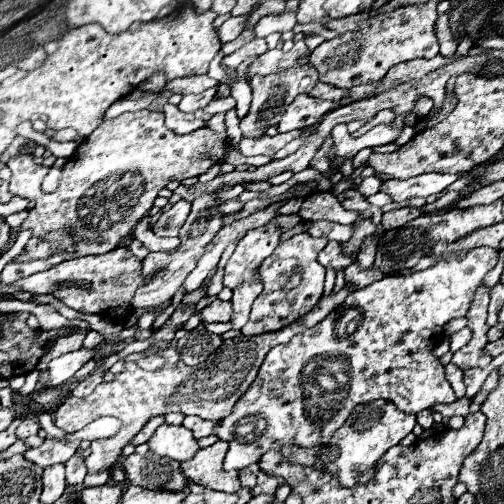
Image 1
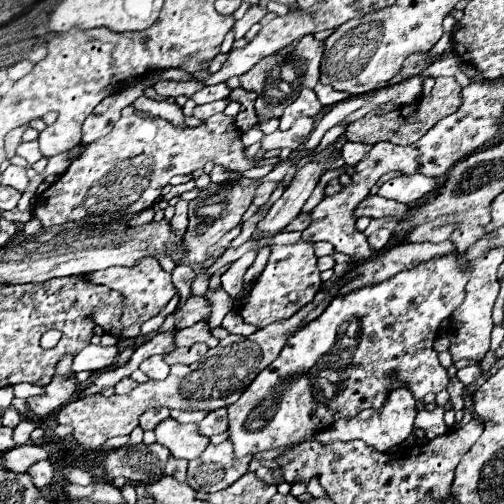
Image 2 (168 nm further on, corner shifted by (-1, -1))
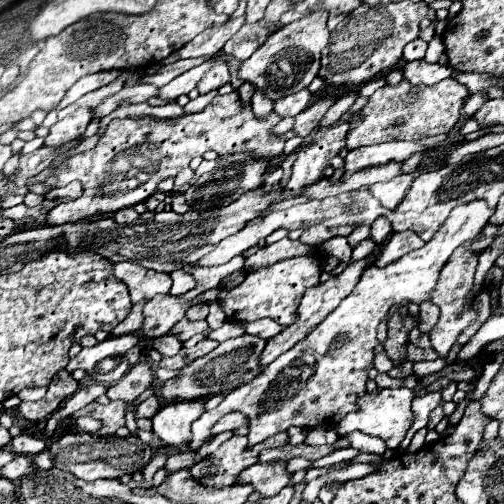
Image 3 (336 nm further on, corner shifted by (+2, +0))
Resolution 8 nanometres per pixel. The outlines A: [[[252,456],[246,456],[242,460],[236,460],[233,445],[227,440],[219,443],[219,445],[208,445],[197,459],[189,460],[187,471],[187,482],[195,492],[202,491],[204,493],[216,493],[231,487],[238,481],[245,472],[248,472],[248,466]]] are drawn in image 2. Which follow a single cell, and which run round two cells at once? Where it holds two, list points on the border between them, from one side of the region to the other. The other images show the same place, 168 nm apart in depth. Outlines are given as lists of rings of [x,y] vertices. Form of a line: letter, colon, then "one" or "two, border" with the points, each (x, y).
A: one

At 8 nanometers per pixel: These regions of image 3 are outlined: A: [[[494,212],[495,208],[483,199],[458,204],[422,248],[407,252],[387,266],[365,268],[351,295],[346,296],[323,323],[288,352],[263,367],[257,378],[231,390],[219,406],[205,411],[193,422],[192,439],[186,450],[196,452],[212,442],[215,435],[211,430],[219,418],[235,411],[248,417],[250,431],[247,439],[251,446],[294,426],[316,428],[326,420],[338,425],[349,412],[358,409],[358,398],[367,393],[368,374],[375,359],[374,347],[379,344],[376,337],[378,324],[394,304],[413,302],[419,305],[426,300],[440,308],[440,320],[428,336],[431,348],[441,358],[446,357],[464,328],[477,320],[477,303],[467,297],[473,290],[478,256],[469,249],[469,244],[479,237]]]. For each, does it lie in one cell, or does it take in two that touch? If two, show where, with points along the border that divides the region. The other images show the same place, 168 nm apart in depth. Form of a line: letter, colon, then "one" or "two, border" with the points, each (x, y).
A: two, border (469, 243), (464, 242), (449, 256), (439, 272), (435, 285), (431, 289), (429, 300)

